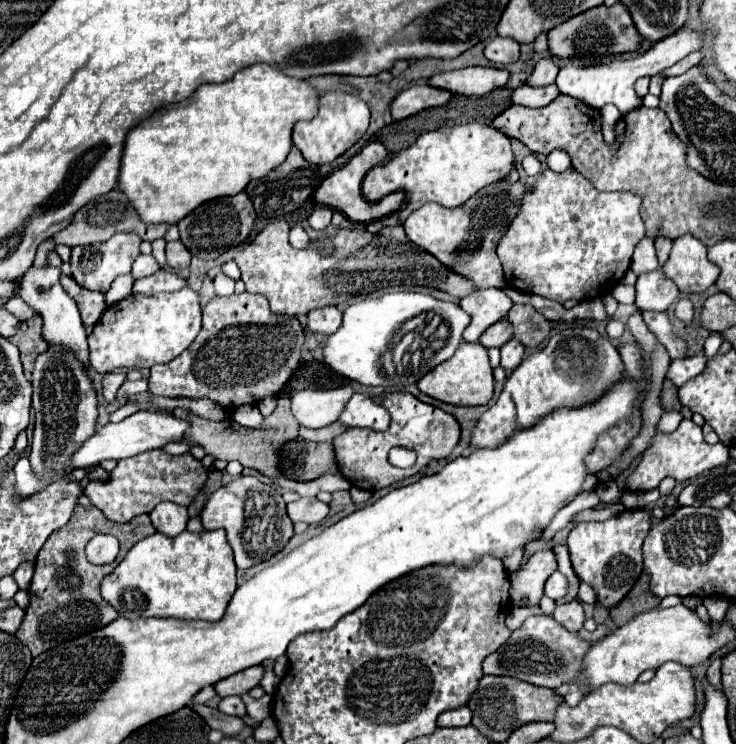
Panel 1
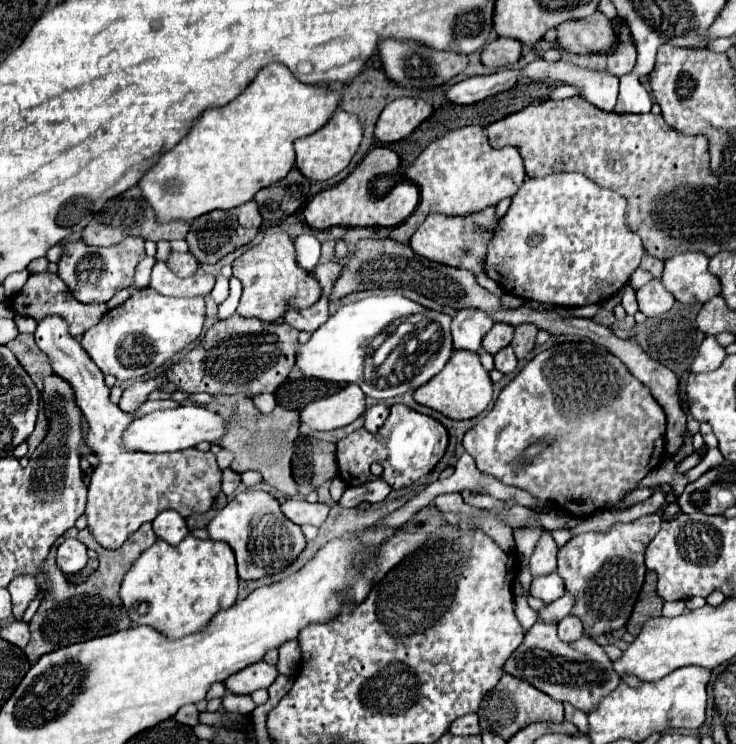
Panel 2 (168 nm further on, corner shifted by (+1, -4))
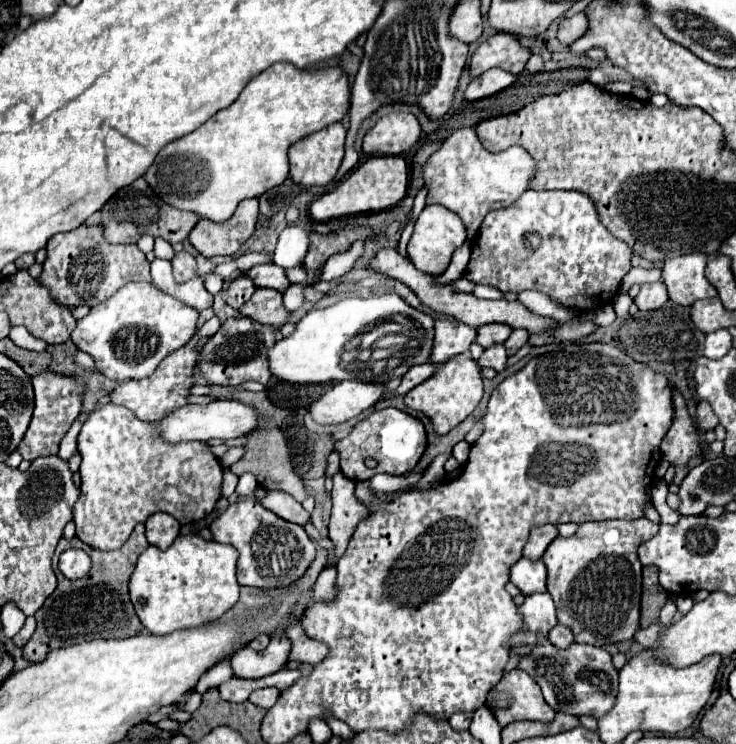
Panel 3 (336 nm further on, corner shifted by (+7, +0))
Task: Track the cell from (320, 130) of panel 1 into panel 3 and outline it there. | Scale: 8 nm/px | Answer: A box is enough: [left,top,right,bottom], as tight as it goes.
[289,122,347,186]

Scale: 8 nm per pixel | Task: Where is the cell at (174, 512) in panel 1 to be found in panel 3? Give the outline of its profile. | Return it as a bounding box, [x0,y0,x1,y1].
[145,512,179,550]

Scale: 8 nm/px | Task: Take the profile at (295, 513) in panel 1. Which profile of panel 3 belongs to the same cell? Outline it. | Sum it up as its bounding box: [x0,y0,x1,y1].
[261,492,311,526]

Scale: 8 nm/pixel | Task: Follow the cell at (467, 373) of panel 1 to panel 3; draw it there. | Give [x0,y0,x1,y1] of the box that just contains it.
[405,354,483,434]

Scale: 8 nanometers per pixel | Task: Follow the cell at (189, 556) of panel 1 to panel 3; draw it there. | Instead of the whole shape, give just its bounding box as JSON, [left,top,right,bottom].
[129,534,239,636]

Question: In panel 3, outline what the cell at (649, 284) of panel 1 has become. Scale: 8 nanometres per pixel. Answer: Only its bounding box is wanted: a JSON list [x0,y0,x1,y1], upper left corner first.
[635,282,665,310]

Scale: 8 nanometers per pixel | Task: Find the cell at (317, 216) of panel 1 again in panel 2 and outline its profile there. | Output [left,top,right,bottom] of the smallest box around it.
[293,234,321,272]

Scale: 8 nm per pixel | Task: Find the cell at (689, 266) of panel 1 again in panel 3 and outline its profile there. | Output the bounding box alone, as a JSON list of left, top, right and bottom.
[661,252,717,306]

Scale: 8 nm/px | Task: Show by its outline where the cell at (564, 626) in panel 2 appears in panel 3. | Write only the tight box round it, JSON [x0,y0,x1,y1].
[549,624,573,648]

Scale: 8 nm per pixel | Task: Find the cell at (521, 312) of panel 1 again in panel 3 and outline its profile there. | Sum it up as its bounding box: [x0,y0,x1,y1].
[505,328,529,356]

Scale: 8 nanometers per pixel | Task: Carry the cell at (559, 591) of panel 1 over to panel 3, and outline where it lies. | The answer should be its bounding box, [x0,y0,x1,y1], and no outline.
[511,558,547,594]

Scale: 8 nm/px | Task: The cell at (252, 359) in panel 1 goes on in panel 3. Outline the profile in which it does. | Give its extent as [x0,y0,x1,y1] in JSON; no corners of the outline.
[197,318,277,386]

